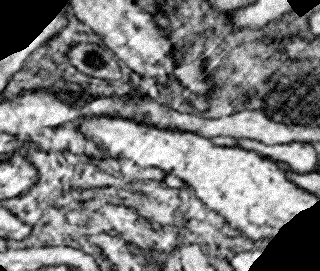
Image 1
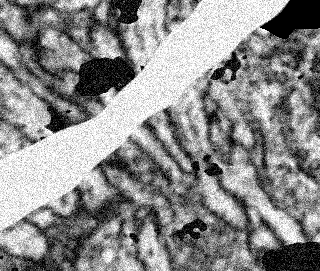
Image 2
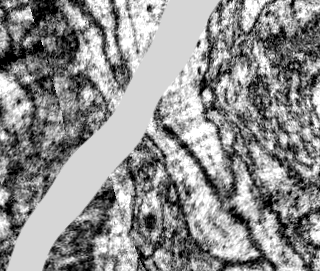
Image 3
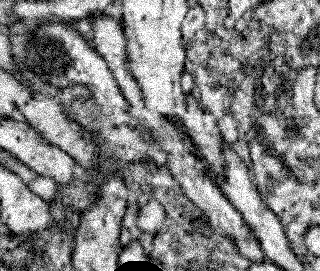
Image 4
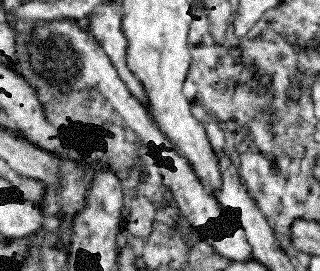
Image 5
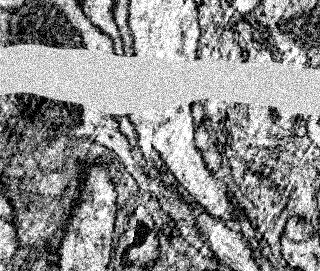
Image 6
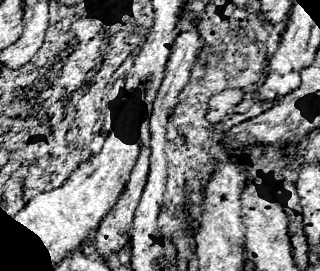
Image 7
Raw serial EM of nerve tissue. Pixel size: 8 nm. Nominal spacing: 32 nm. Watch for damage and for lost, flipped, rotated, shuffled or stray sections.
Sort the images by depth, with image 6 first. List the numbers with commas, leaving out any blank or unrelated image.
6, 1, 3, 5, 4, 7, 2

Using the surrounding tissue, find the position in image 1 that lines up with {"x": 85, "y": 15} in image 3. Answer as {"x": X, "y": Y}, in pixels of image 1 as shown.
{"x": 289, "y": 140}

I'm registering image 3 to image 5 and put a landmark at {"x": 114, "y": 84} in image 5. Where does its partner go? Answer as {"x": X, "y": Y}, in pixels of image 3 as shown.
{"x": 106, "y": 66}

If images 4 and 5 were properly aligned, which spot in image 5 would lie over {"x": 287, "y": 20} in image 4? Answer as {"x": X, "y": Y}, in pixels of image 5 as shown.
{"x": 305, "y": 18}

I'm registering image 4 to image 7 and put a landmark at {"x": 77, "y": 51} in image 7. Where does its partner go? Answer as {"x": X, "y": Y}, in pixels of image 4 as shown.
{"x": 291, "y": 127}

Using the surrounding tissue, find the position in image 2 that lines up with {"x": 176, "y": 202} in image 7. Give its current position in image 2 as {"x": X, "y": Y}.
{"x": 77, "y": 103}

